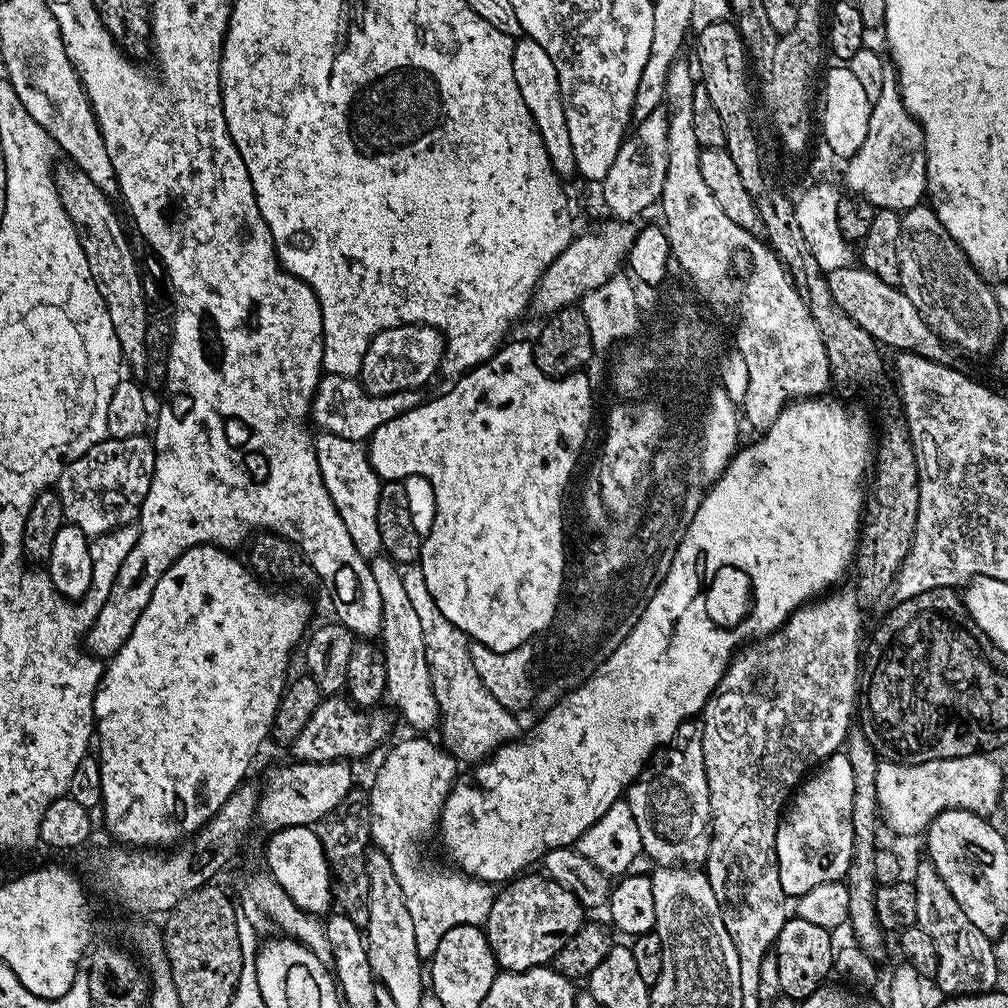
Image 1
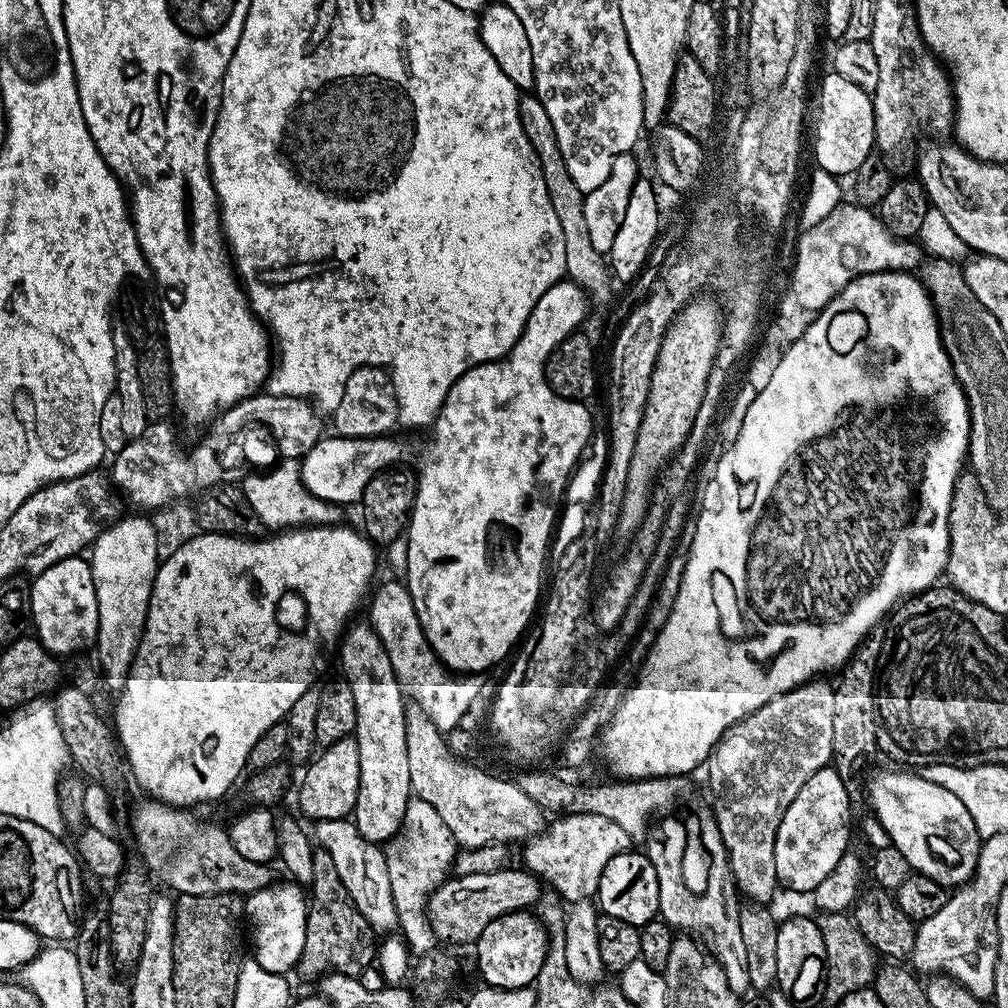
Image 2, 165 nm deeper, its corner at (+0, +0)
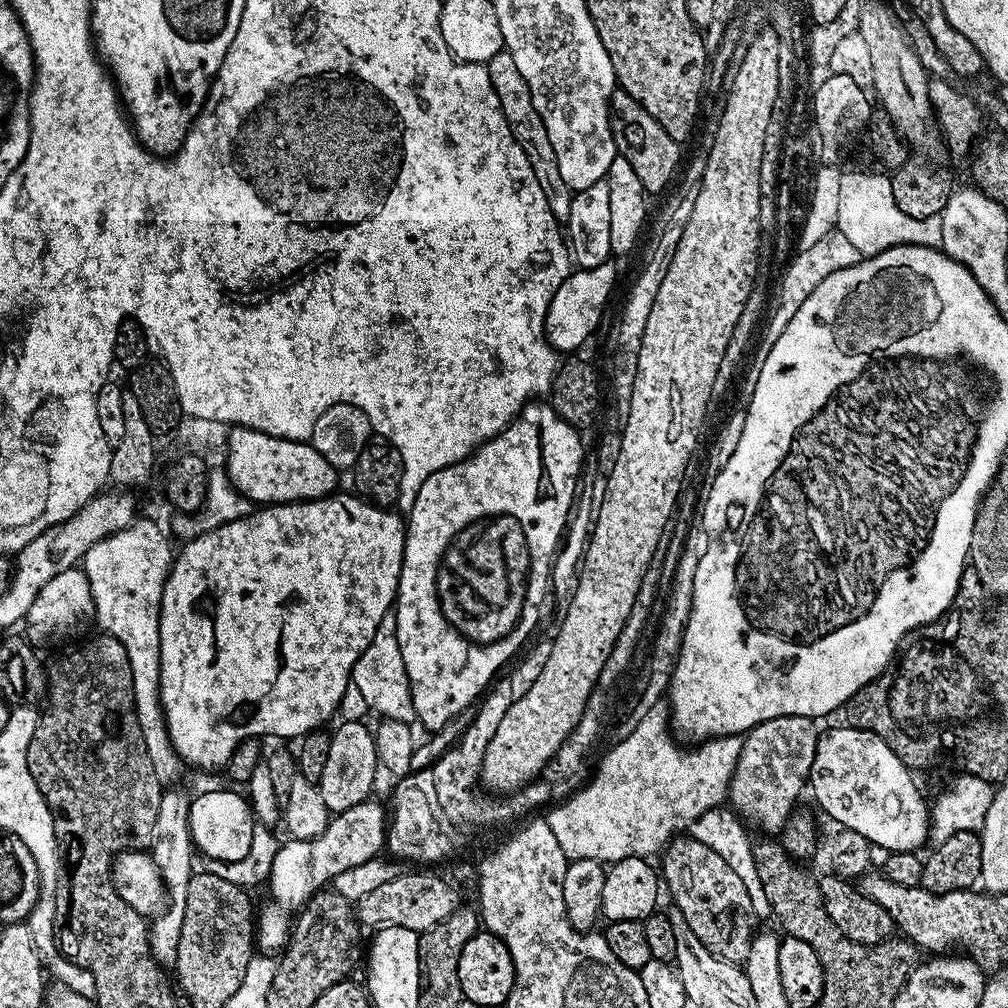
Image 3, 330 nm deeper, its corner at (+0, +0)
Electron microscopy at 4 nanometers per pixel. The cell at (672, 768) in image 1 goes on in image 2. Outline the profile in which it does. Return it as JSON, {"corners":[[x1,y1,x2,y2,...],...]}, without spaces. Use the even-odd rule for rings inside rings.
{"corners":[[708,810,685,820,674,815,665,815,660,821,665,820,651,829,646,841,646,855,658,877,659,915,673,929,708,932,711,953,726,974,732,992,738,996,745,995,751,984,741,934,742,906,738,902,736,883,731,877,728,850,721,838,720,827,716,825,715,815]]}

